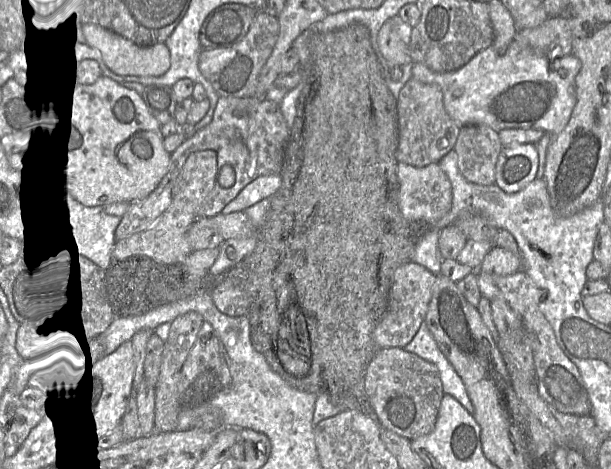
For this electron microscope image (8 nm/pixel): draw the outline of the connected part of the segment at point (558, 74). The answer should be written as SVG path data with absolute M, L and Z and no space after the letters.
M515 37L503 55L498 54L491 45L455 71L435 72L425 64L416 62L411 73L420 82L435 84L441 89L446 112L460 126L484 125L497 132L503 129L540 129L554 136L564 130L576 105L575 77L580 69L581 62L572 53L549 59L529 45L518 43Z

